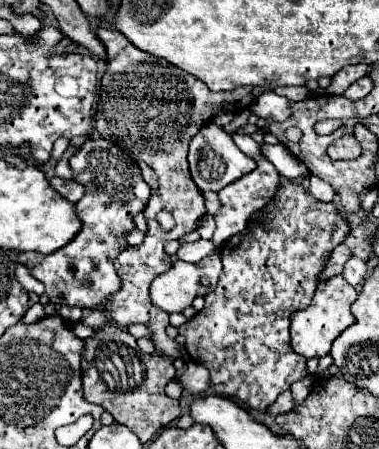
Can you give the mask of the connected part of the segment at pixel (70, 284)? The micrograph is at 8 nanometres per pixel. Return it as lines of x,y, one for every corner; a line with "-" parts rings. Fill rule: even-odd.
87,139
69,159
73,179
85,187
85,195
75,203
81,229
69,245
49,253
17,253
17,263
25,265
35,279
45,285
51,303
81,309
97,309
121,289
113,259
127,247
127,233
135,229
133,217
141,213
151,197
151,187
143,181
139,165
107,139

